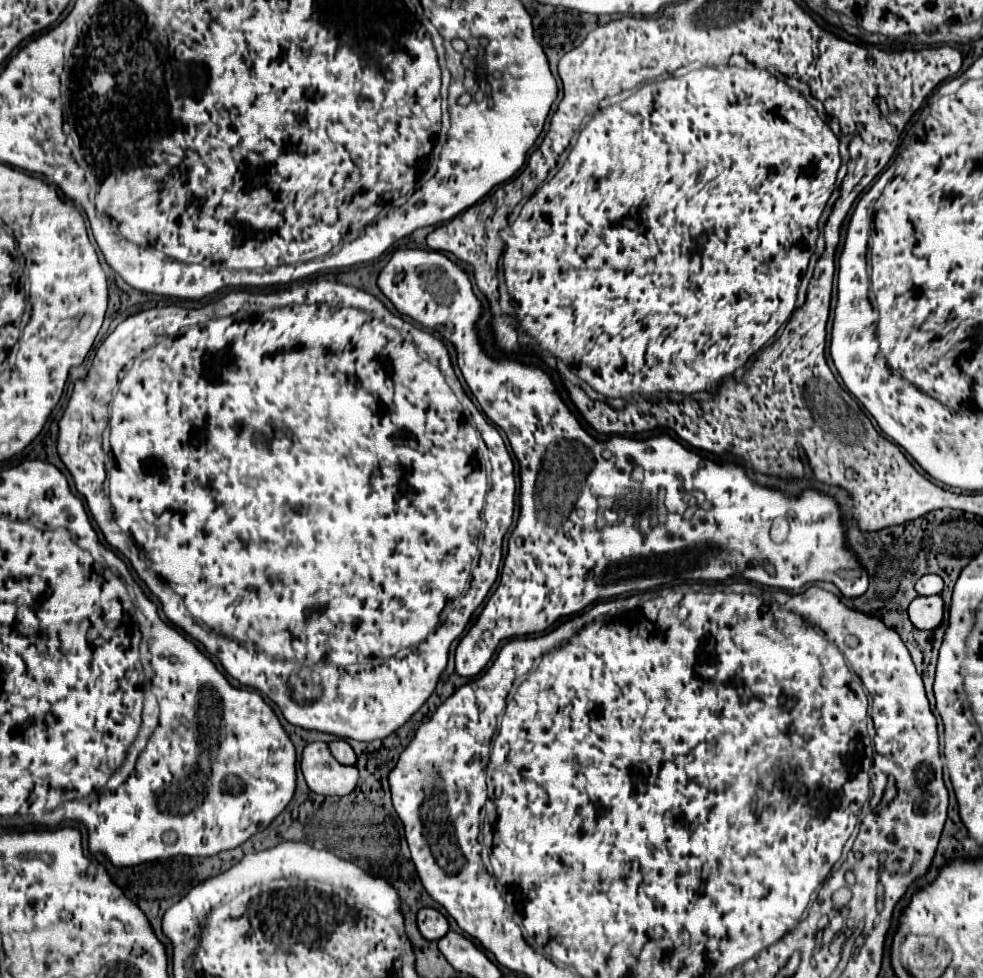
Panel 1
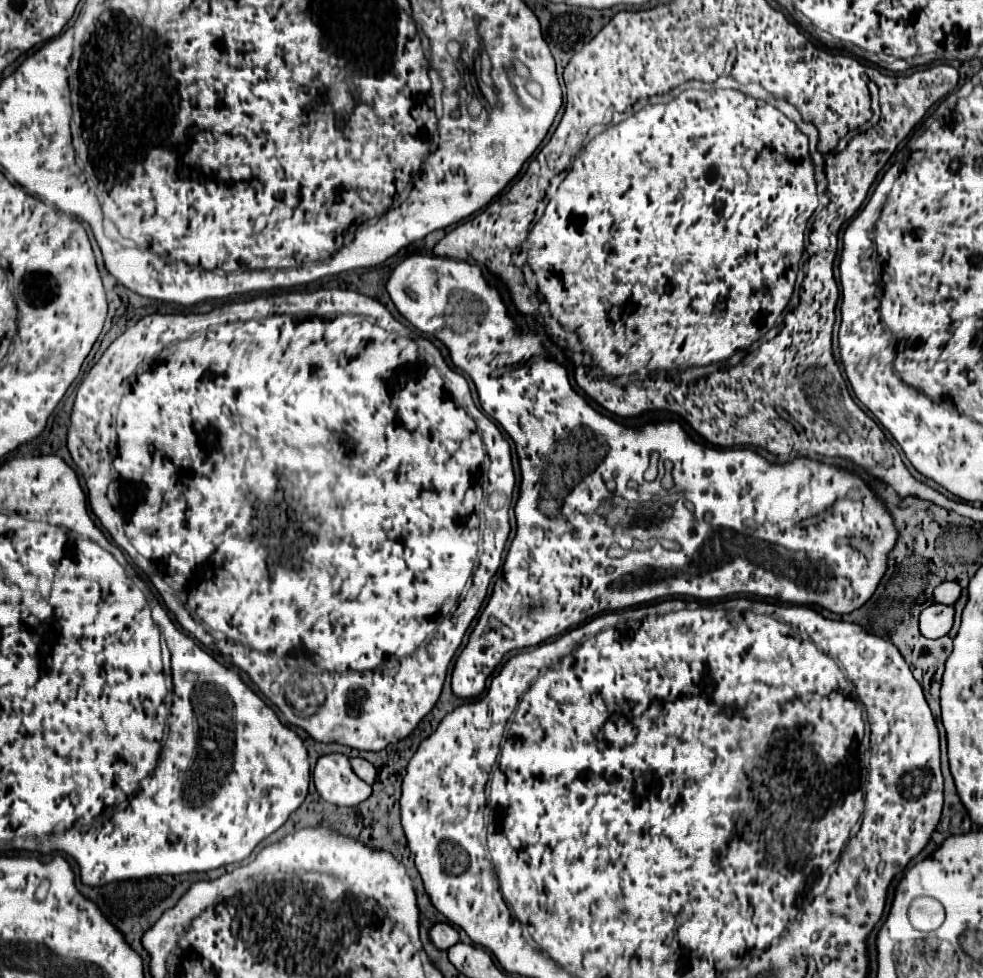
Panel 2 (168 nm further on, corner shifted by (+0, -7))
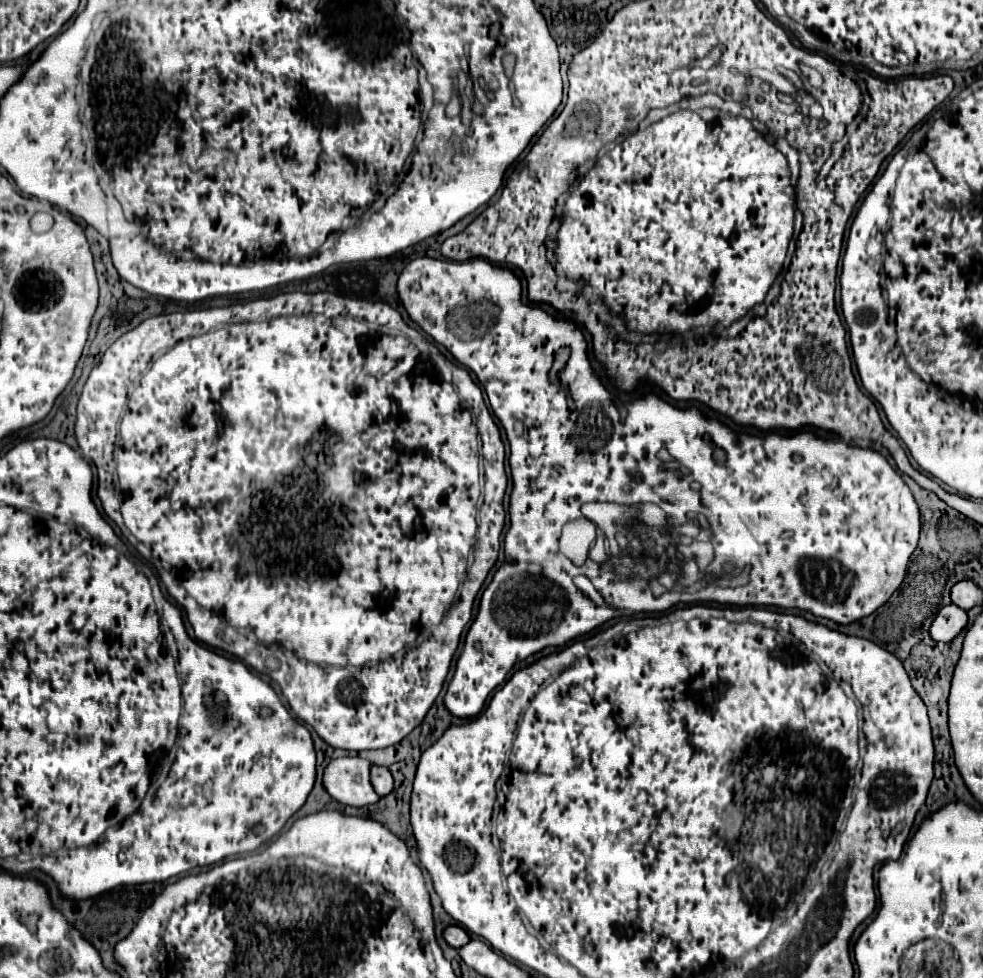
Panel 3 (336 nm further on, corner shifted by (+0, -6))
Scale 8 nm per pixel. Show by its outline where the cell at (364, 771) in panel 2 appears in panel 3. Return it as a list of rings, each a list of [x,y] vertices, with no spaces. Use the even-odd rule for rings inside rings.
[[[372,766],[370,780],[372,780],[374,790],[376,790],[380,796],[388,796],[388,794],[392,792],[392,788],[394,788],[394,780],[392,780],[392,776],[390,776],[390,770],[388,770],[388,768]]]

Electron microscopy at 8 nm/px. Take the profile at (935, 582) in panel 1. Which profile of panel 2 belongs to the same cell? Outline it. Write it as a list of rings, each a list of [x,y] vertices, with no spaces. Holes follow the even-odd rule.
[[[940,583],[934,589],[934,601],[936,603],[944,603],[944,605],[952,605],[956,599],[960,597],[960,585],[958,583]]]

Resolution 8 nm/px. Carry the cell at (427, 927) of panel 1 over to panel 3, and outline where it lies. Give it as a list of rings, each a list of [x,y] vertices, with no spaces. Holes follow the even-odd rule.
[[[448,926],[448,928],[444,930],[444,938],[446,938],[446,942],[448,942],[452,948],[462,948],[464,944],[470,942],[468,932],[466,932],[464,928],[460,928],[460,926]]]

